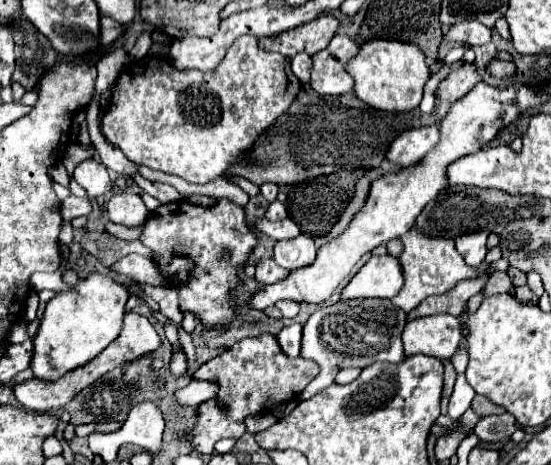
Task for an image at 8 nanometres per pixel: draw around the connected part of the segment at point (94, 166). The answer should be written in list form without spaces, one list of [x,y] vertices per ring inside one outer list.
[[[85,159],[83,163],[79,163],[75,167],[73,179],[87,191],[87,195],[91,199],[105,195],[113,189],[113,181],[111,181],[105,165],[97,159]]]

